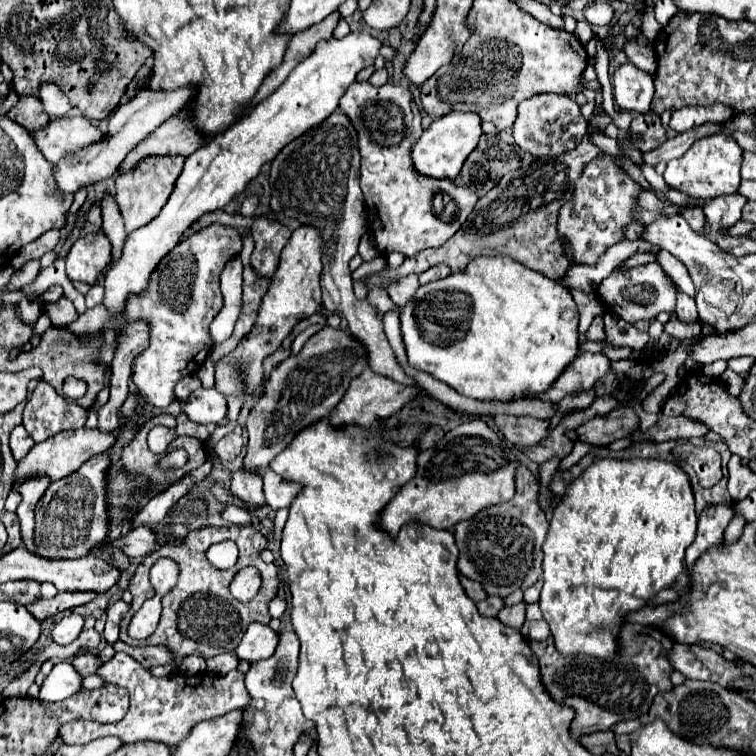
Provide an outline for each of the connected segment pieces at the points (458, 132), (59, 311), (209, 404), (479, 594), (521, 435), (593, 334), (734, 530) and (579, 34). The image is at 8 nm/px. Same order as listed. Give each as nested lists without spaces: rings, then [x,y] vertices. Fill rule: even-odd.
[[[451,111],[431,123],[431,127],[421,135],[421,139],[413,147],[413,163],[419,173],[435,177],[435,179],[455,179],[469,157],[469,153],[477,147],[479,137],[483,135],[481,117],[475,113]]]
[[[61,297],[57,303],[47,303],[47,307],[43,307],[43,313],[51,319],[53,327],[61,327],[61,329],[79,317],[77,309],[67,297]]]
[[[197,389],[185,403],[185,413],[195,423],[219,423],[227,415],[227,399],[213,389]]]
[[[461,577],[461,585],[463,585],[463,589],[467,589],[467,595],[469,595],[473,601],[483,601],[483,599],[487,597],[483,585],[479,585],[479,583],[475,583],[475,581],[467,579],[467,577]]]
[[[497,415],[497,427],[503,431],[505,439],[519,447],[533,447],[547,437],[549,421],[539,421],[533,417],[511,417],[511,415]]]
[[[595,317],[593,323],[591,323],[591,327],[589,327],[589,331],[587,331],[587,337],[591,341],[601,341],[603,335],[605,335],[603,333],[603,317]]]
[[[733,517],[733,521],[729,523],[729,527],[727,527],[727,531],[725,531],[725,545],[735,543],[735,541],[741,537],[743,527],[745,527],[745,519],[743,519],[743,517]]]
[[[577,20],[576,30],[573,33],[585,45],[594,36],[591,25],[586,20]]]

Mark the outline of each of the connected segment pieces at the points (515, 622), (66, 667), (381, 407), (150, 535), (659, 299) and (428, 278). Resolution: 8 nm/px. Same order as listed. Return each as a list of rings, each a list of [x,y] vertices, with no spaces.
[[[525,601],[517,603],[517,605],[509,605],[505,609],[499,611],[497,619],[509,627],[515,627],[515,629],[521,629],[523,621],[525,621]]]
[[[67,661],[55,663],[51,673],[41,683],[39,699],[49,701],[49,703],[69,699],[71,695],[77,695],[83,689],[81,681],[83,681],[83,677],[71,663],[67,663]]]
[[[363,371],[363,375],[355,377],[351,381],[351,387],[345,395],[343,401],[339,401],[339,405],[335,407],[333,415],[331,415],[331,423],[335,427],[343,427],[347,423],[359,423],[359,425],[371,425],[375,419],[379,417],[389,417],[395,411],[399,411],[405,403],[413,401],[419,395],[419,387],[417,385],[403,385],[397,383],[385,375],[379,375],[375,371]]]
[[[137,527],[121,537],[115,545],[121,547],[129,557],[145,557],[159,547],[159,535],[149,527]]]
[[[647,263],[641,267],[633,267],[631,271],[619,273],[613,271],[607,279],[603,279],[597,287],[597,295],[607,303],[609,311],[625,319],[627,323],[637,323],[641,319],[653,319],[659,313],[673,315],[677,303],[677,289],[673,279],[659,269],[657,263]]]
[[[435,265],[435,267],[431,267],[431,269],[427,269],[425,273],[419,275],[419,283],[421,283],[421,285],[431,283],[431,281],[437,281],[437,279],[441,279],[441,277],[447,277],[449,273],[451,273],[451,271],[449,271],[447,265]]]

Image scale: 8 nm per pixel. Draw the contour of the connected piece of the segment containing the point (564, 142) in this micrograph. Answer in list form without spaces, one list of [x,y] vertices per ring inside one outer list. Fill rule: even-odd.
[[[541,93],[541,95],[535,95],[535,97],[525,99],[523,103],[519,103],[517,111],[519,111],[519,115],[517,115],[517,121],[513,125],[515,143],[523,151],[531,153],[537,159],[555,157],[561,151],[569,151],[587,133],[587,121],[581,115],[579,105],[567,95]]]

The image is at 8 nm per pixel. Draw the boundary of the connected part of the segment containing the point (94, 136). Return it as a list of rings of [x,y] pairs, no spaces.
[[[57,117],[41,131],[33,131],[45,159],[57,163],[79,149],[103,141],[103,131],[85,117]]]

